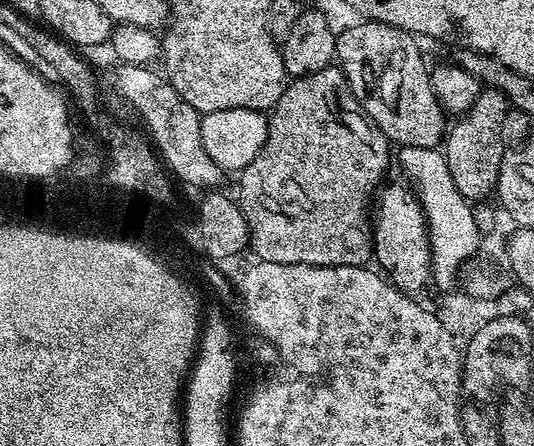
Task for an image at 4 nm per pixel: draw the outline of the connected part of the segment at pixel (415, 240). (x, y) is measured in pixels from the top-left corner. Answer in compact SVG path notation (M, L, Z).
M385 183L379 189L376 200L376 212L374 208L374 223L372 226L372 247L374 249L375 263L380 263L379 267L386 273L387 279L402 292L409 294L420 294L424 287L432 280L431 246L428 243L428 224L424 219L424 211L417 199L417 193L413 191L407 183L388 184Z

